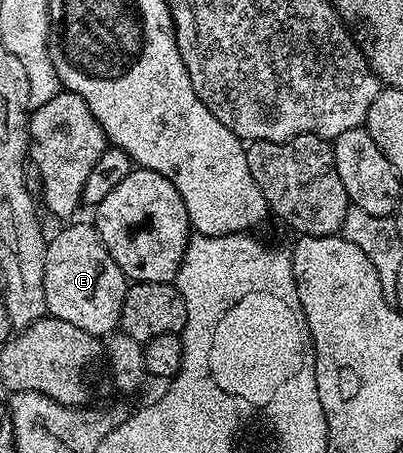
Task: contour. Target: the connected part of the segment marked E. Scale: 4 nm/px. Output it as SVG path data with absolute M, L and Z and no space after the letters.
M90 223L71 224L50 237L45 254L45 302L50 315L89 334L106 338L119 328L121 306L129 287L127 276L113 262Z

